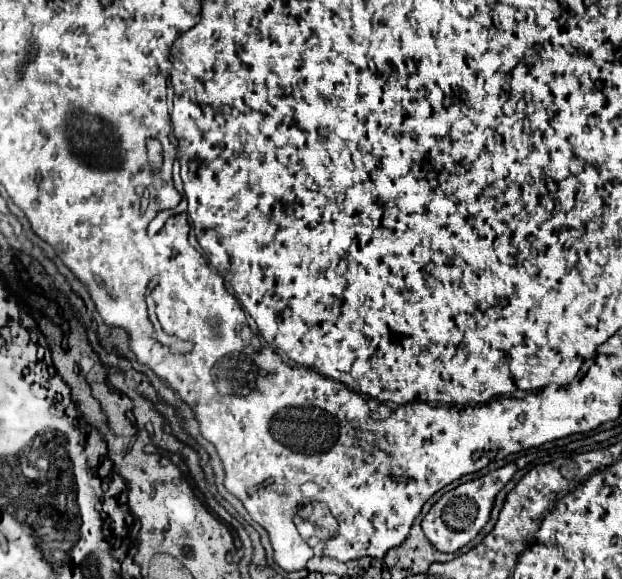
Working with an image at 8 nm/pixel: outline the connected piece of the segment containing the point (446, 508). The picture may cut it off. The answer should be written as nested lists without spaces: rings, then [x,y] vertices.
[[[509,462],[503,468],[497,468],[481,478],[475,478],[471,482],[465,482],[449,492],[445,492],[433,506],[431,510],[425,514],[421,526],[425,536],[429,538],[429,542],[439,550],[439,552],[457,552],[463,546],[467,546],[485,526],[485,522],[491,516],[493,504],[495,504],[495,496],[505,488],[505,484],[513,478],[513,474],[517,472],[517,464]]]

